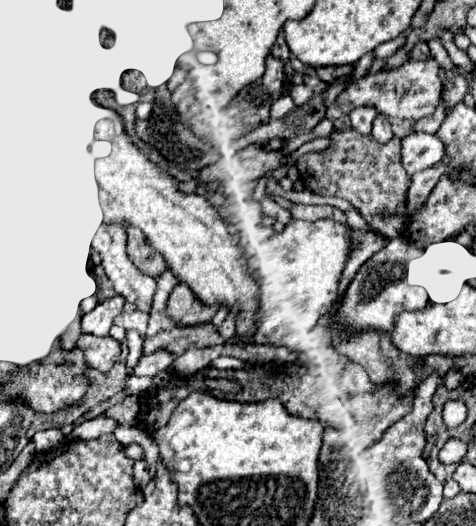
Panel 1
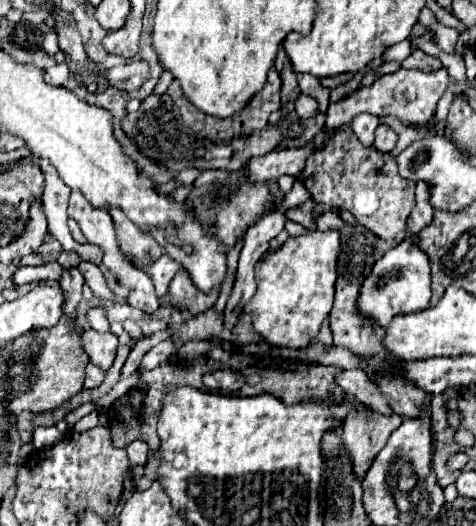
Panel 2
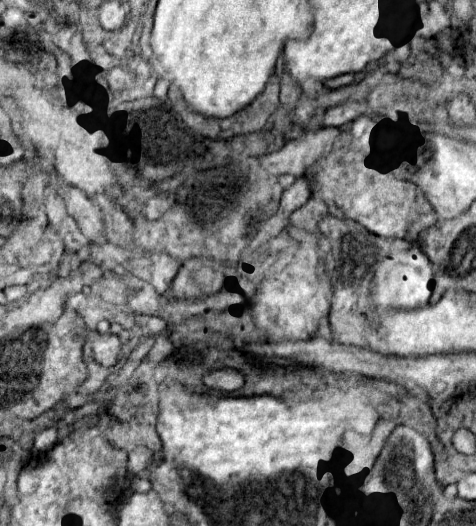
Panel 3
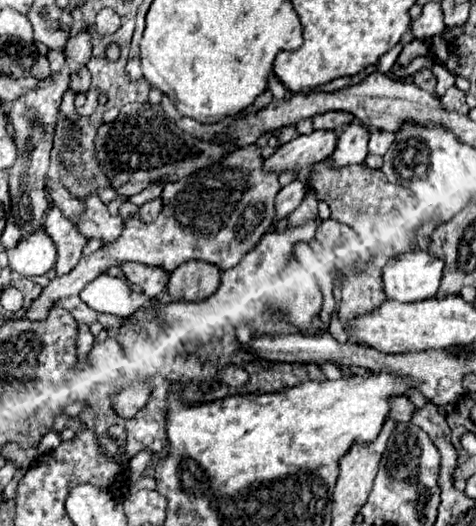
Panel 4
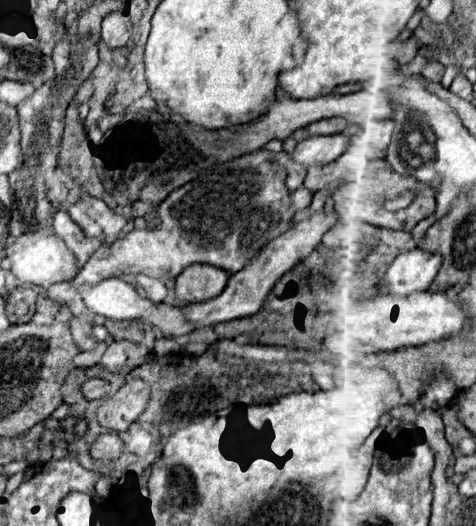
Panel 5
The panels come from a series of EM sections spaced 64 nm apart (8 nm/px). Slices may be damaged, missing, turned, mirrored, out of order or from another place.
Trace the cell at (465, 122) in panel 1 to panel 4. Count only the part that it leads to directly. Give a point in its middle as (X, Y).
(455, 100)

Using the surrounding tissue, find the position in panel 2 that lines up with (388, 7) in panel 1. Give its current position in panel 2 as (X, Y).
(390, 13)

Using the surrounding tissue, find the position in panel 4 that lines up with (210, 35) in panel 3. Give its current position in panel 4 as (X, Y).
(204, 38)

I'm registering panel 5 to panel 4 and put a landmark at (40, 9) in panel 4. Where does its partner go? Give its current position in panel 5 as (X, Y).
(46, 14)

